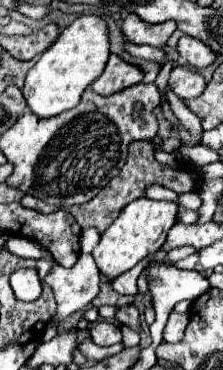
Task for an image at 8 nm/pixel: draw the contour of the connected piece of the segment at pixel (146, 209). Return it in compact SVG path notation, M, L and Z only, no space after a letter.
M139 198L125 206L125 210L119 214L119 218L101 234L99 244L93 250L93 258L97 262L97 268L103 276L109 280L115 280L123 272L131 270L137 262L147 258L149 254L157 252L165 238L169 228L177 222L177 204L173 202L157 202L149 198Z

